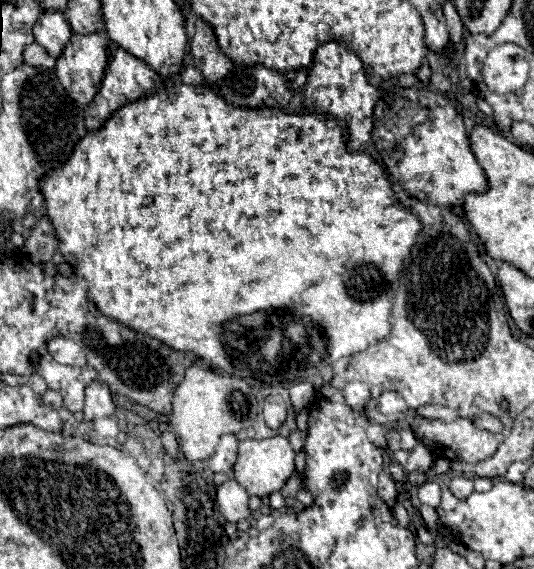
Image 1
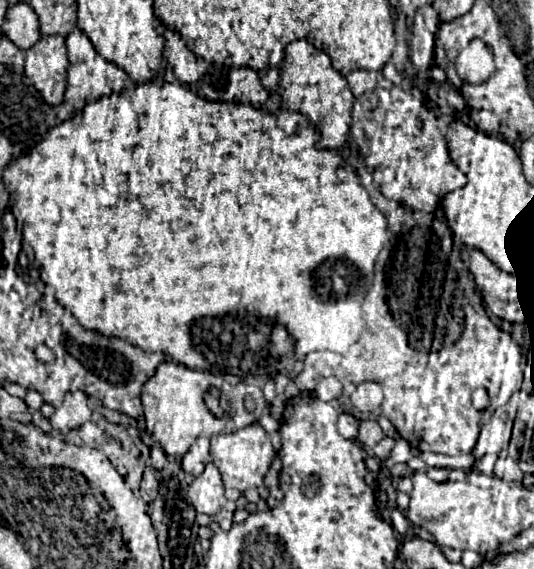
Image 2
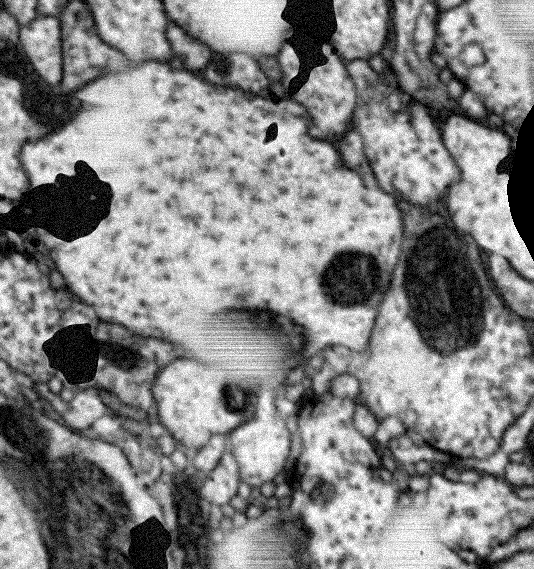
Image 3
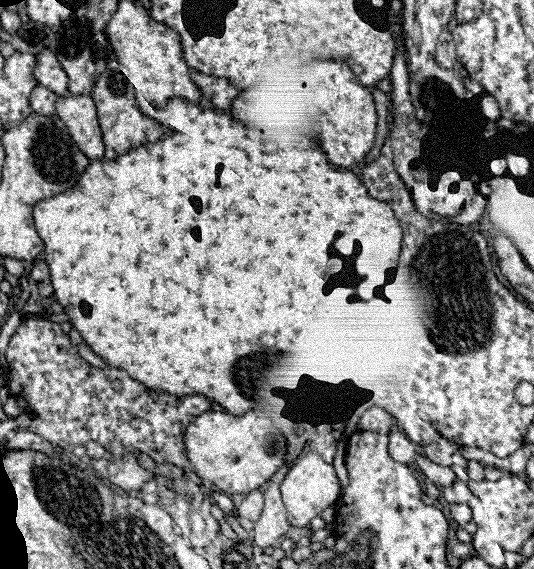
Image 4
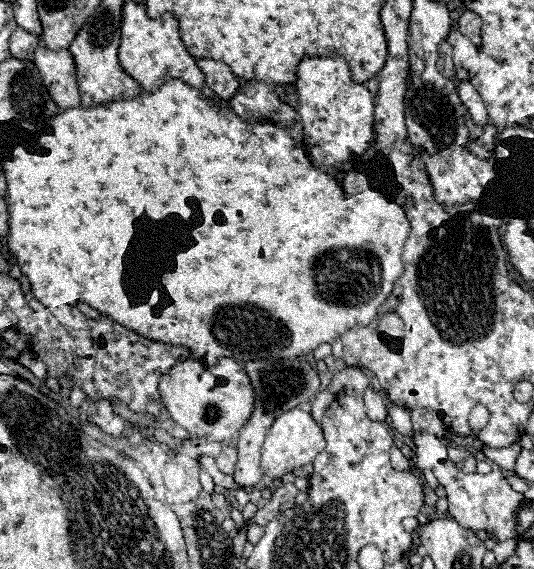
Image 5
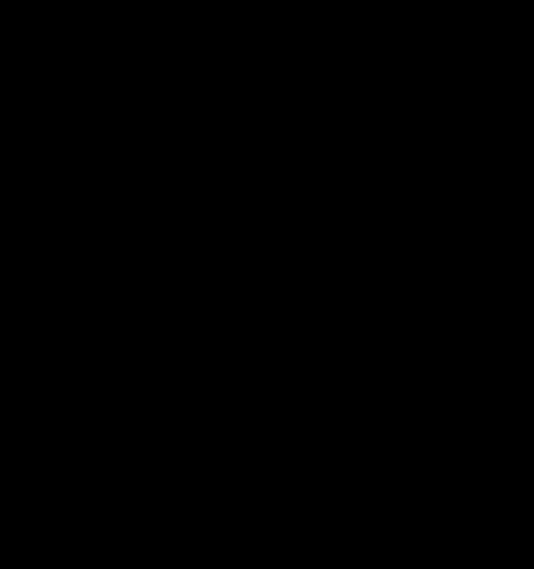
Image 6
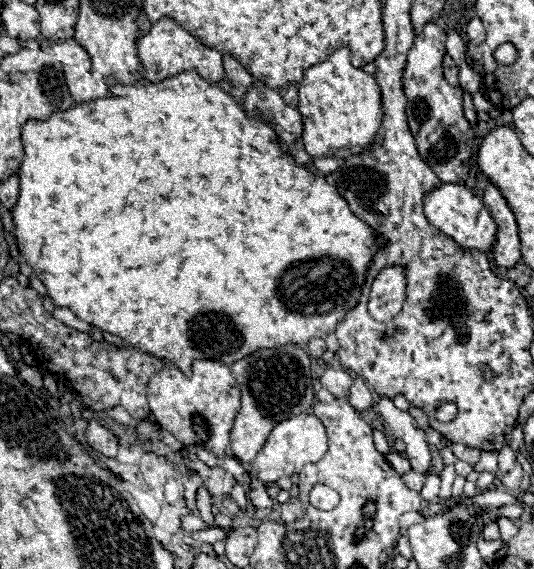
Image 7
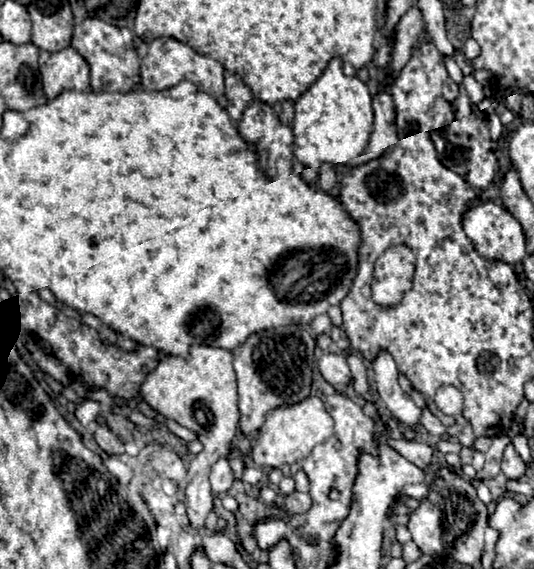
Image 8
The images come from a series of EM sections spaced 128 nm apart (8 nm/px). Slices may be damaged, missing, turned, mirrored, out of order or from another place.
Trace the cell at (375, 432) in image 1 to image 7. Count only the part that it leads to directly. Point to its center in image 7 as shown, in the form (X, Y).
(361, 398)

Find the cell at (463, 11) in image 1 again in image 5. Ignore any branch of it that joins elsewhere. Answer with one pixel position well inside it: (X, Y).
(470, 25)

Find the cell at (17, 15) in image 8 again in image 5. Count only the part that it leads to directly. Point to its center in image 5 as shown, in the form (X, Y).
(22, 45)

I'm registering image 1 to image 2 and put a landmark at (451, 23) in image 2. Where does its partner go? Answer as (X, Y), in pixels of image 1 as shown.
(481, 28)

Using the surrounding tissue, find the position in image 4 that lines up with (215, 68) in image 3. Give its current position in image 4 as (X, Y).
(237, 103)

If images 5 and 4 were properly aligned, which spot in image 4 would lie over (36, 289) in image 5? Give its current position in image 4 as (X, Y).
(76, 339)

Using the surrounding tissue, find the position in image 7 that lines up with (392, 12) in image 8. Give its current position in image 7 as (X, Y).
(396, 3)

